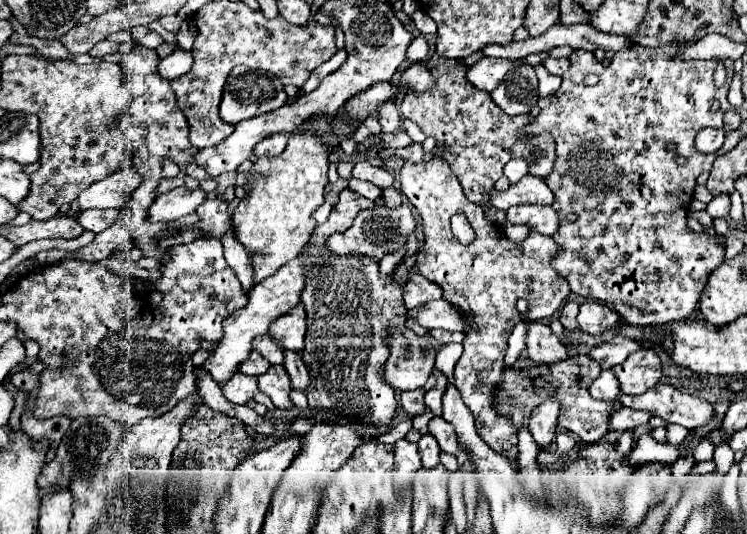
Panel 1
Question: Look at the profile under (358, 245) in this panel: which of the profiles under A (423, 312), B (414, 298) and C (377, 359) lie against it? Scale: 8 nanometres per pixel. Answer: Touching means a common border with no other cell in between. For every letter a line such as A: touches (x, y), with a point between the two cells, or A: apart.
A: apart
B: apart
C: touches (345, 231)

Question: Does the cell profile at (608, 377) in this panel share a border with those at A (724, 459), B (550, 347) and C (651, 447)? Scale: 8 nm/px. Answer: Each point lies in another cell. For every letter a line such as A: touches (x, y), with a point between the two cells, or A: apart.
A: apart
B: apart
C: apart

